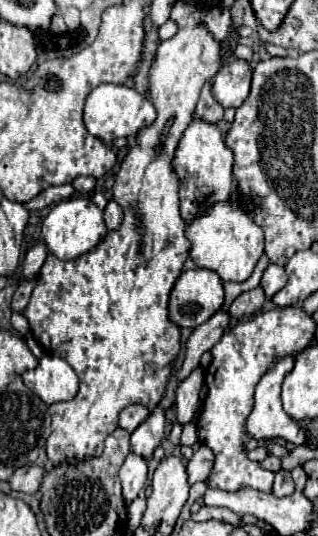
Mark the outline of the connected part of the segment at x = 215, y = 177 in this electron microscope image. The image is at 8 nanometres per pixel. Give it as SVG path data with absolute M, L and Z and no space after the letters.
M193 118L183 138L179 140L179 148L175 152L175 172L181 178L179 198L181 198L181 216L189 222L197 212L209 208L213 202L227 200L233 188L233 154L223 140L223 132L217 124L203 122L201 118Z

